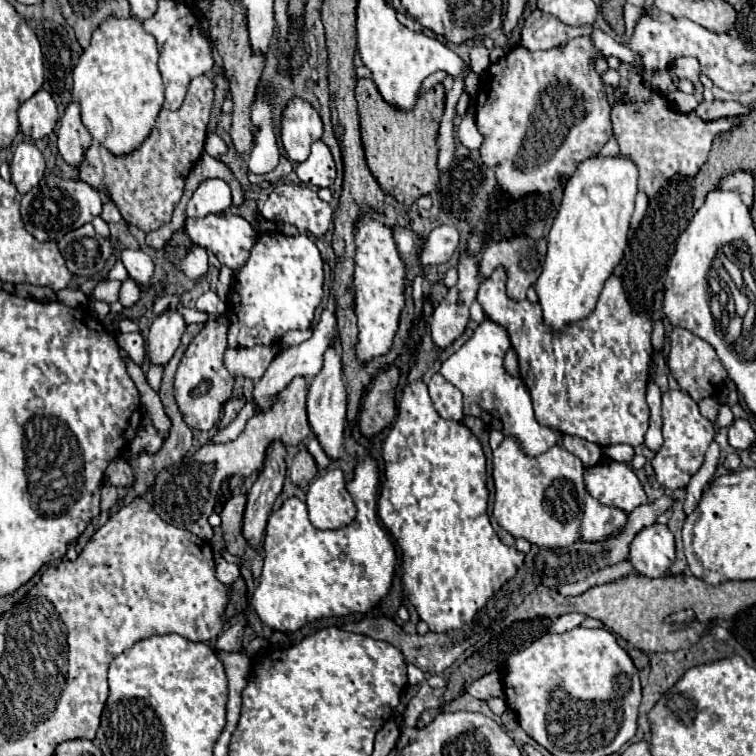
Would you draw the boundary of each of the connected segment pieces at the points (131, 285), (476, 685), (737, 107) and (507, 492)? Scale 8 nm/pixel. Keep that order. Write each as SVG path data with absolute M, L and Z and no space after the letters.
M126 279L126 281L122 283L122 289L120 289L120 303L122 303L124 307L130 307L130 305L134 305L138 299L140 299L140 287L138 287L132 279Z
M494 671L490 675L484 675L482 679L476 679L468 687L468 693L476 699L482 699L482 701L488 701L492 697L504 697L504 683L502 683L500 673Z
M700 101L696 107L696 113L702 119L718 119L722 115L740 115L740 113L750 113L748 105L742 105L738 101Z
M512 435L494 449L492 477L496 483L494 519L514 539L526 539L538 547L568 547L580 539L586 487L582 461L564 447L554 445L546 453L530 457Z

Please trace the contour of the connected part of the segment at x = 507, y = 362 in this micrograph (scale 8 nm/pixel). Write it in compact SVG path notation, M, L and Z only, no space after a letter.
M512 349L506 351L506 357L504 357L504 369L506 369L508 375L518 377L518 357L516 357L516 353L514 353Z

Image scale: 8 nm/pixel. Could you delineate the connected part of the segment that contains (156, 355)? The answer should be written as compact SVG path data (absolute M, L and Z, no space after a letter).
M176 309L158 315L148 333L150 361L158 365L166 365L174 355L174 351L178 349L184 329L186 329L184 317Z

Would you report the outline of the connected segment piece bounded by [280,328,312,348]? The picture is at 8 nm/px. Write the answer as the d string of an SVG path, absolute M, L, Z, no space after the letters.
M308 328L305 332L287 332L280 340L281 345L286 348L289 346L298 345L308 340L312 335L312 328Z

